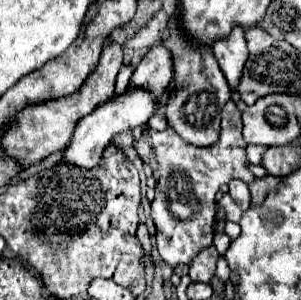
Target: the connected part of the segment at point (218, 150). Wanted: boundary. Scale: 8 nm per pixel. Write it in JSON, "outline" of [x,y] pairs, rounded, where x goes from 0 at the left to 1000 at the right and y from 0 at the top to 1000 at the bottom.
{"outline":[[[761,333],[754,373],[734,373],[734,453],[708,487],[628,487],[588,460],[575,427],[522,440],[482,427],[449,467],[462,527],[515,573],[522,647],[502,673],[502,727],[522,760],[522,833],[561,887],[628,880],[674,827],[708,813],[708,733],[714,733],[714,647],[741,613],[774,593],[834,607],[847,587],[814,560],[814,467],[801,453],[801,373],[781,340]]]}

